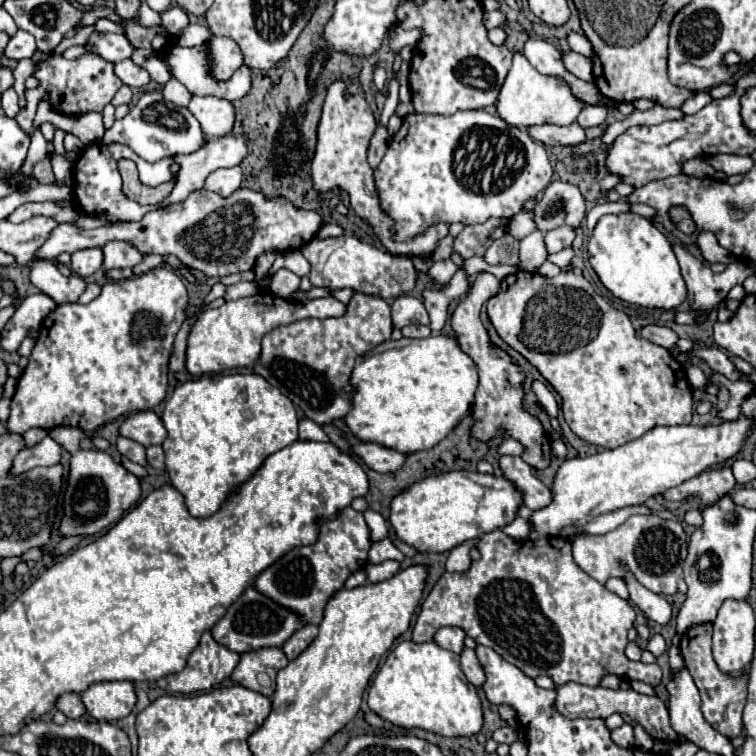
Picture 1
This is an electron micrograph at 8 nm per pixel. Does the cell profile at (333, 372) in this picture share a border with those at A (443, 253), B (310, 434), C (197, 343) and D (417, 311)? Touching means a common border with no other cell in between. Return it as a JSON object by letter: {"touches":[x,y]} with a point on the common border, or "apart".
{"A":"apart","B":{"touches":[313,421]},"C":{"touches":[292,322]},"D":{"touches":[390,315]}}

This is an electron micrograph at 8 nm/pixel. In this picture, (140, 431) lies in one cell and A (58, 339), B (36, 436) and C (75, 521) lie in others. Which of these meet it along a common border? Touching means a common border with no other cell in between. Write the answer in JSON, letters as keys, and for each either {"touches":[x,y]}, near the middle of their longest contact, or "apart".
{"A":{"touches":[137,412]},"B":"apart","C":"apart"}

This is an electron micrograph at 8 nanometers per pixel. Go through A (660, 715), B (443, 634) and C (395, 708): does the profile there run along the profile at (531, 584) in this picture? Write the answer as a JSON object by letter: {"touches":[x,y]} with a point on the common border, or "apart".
{"A":{"touches":[578,682]},"B":{"touches":[451,626]},"C":{"touches":[421,642]}}

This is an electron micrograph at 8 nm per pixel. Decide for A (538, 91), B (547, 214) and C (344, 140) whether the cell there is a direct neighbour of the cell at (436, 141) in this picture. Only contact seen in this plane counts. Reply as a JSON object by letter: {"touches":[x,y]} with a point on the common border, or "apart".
{"A":{"touches":[507,122]},"B":{"touches":[545,188]},"C":{"touches":[392,220]}}

